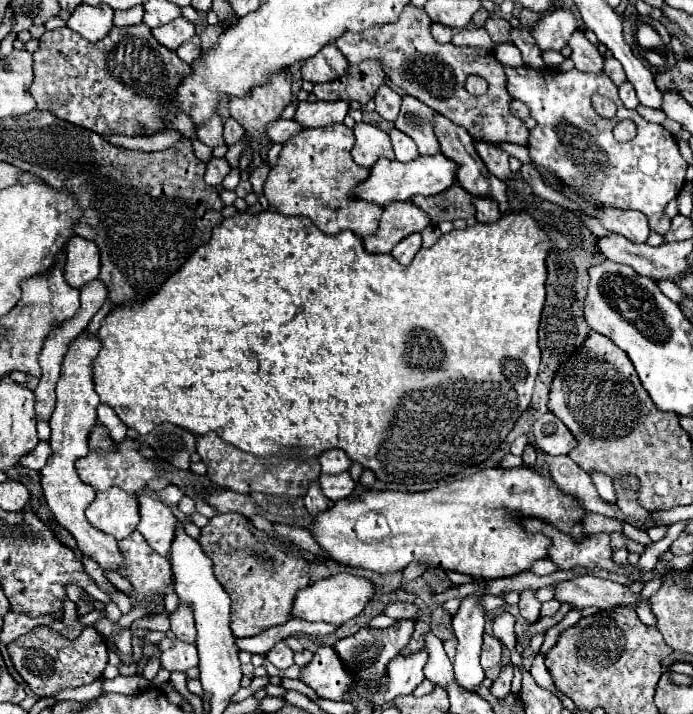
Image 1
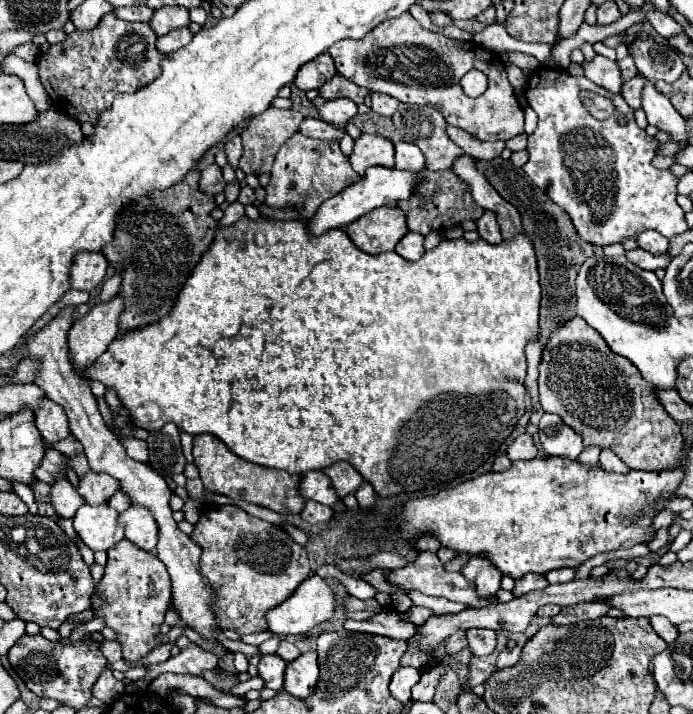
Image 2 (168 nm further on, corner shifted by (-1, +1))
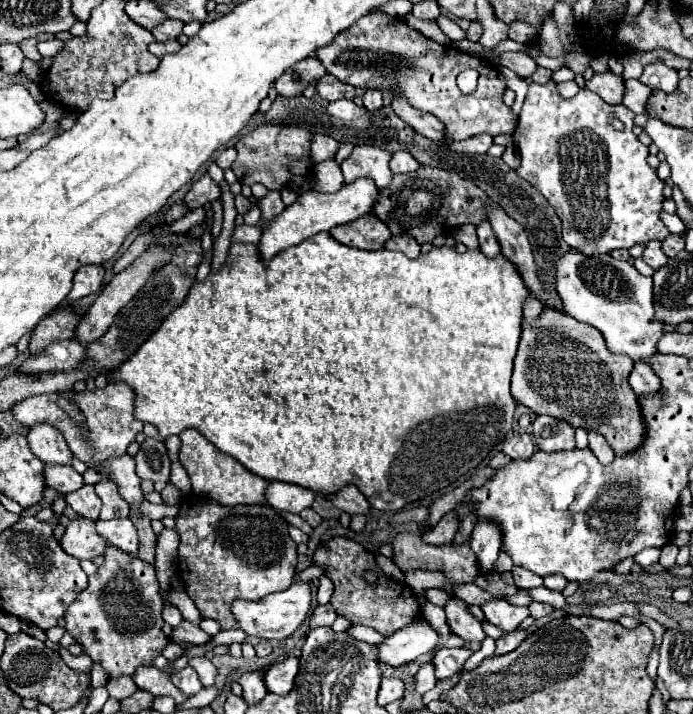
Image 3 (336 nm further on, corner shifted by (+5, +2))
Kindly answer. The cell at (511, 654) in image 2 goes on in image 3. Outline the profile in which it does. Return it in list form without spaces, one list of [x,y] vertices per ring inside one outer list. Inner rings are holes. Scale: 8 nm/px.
[[[516,630],[516,632],[506,632],[502,634],[504,638],[498,638],[496,640],[496,654],[506,654],[506,652],[512,652],[518,648],[518,644],[522,644],[522,640],[528,636],[526,630]]]

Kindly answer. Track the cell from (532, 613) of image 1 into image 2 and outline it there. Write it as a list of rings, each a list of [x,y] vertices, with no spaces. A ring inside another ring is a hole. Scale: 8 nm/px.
[[[528,573],[528,575],[520,577],[520,579],[516,579],[516,587],[512,589],[512,593],[514,593],[514,597],[520,597],[520,595],[524,595],[524,593],[540,591],[540,589],[544,589],[544,587],[548,587],[548,581],[546,581],[544,575]]]

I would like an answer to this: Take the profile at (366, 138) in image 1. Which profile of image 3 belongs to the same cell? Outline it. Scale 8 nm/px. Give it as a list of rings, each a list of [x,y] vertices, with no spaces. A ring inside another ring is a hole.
[[[356,146],[352,154],[340,164],[344,174],[344,184],[354,182],[356,178],[370,178],[378,186],[378,190],[384,190],[392,182],[390,162],[392,154],[378,148],[378,146]]]

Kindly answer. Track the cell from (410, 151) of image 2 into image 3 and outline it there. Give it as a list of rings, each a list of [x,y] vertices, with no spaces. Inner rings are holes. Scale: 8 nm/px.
[[[396,152],[396,154],[392,154],[390,168],[392,168],[394,174],[408,174],[408,172],[418,170],[420,164],[412,158],[412,154],[408,154],[408,152]]]

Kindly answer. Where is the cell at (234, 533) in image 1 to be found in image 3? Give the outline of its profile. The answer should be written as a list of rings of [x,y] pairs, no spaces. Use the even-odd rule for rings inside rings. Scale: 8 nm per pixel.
[[[188,494],[180,500],[174,530],[180,536],[178,544],[178,566],[176,572],[186,584],[188,596],[198,606],[202,618],[212,618],[222,624],[222,628],[236,628],[230,606],[236,598],[260,600],[272,592],[286,590],[296,576],[296,542],[288,534],[288,522],[278,510],[268,504],[240,504],[240,506],[220,506],[204,496]]]

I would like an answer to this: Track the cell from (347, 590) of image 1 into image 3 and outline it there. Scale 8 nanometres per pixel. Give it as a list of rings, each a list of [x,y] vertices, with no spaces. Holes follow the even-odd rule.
[[[294,580],[294,584],[288,590],[268,594],[266,598],[254,602],[238,598],[232,602],[232,614],[238,622],[238,628],[246,632],[246,636],[262,638],[262,640],[284,640],[294,634],[294,630],[308,618],[310,614],[310,584]]]

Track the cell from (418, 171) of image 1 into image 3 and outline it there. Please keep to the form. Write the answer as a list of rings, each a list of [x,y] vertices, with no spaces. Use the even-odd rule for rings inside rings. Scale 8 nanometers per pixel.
[[[358,178],[356,182],[348,184],[348,186],[342,186],[338,192],[334,194],[322,194],[322,192],[314,192],[314,190],[308,190],[304,194],[298,196],[298,200],[284,208],[284,212],[280,214],[278,220],[270,220],[266,224],[262,224],[262,238],[258,242],[258,252],[260,252],[260,258],[264,262],[268,262],[270,258],[274,258],[278,252],[290,248],[290,246],[296,246],[300,242],[304,242],[306,238],[322,232],[322,230],[330,230],[334,226],[340,226],[340,224],[348,224],[360,216],[364,216],[376,202],[380,190],[374,186],[372,180],[368,178]]]

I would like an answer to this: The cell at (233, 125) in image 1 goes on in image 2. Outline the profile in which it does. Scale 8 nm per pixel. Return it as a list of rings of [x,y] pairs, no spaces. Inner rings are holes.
[[[238,133],[232,135],[232,137],[224,143],[224,151],[226,151],[226,155],[228,155],[228,163],[236,169],[236,167],[238,167],[238,159],[240,159],[240,155],[242,155],[242,139],[240,139]]]

